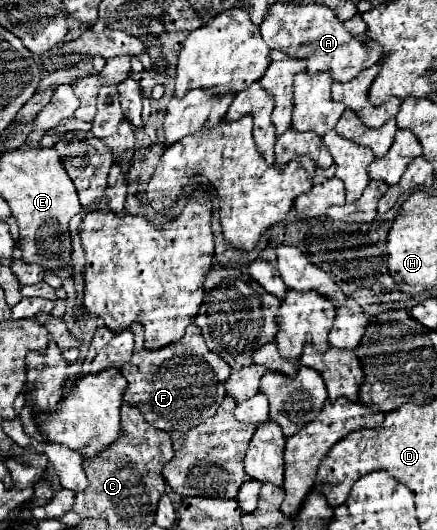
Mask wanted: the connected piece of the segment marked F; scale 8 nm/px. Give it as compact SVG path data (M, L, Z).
M189 328L179 342L141 356L139 366L121 368L121 374L129 382L125 402L139 408L145 420L157 430L187 432L211 418L225 398L223 382L229 378L231 368L205 346L203 336L195 330L199 328Z

